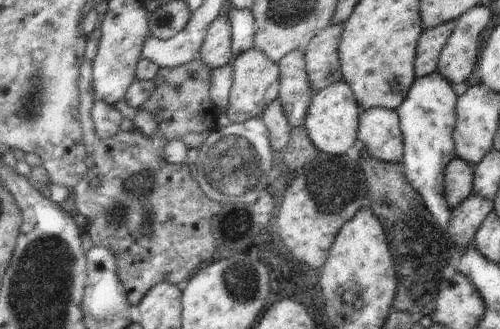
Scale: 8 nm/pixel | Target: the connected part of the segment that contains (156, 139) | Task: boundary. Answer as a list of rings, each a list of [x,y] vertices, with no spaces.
[[[101,24],[87,36],[85,53],[79,70],[79,104],[80,120],[82,120],[83,139],[87,152],[88,172],[73,189],[77,212],[84,214],[87,225],[83,231],[90,234],[97,247],[106,247],[116,257],[117,271],[127,290],[127,298],[131,306],[138,306],[145,294],[158,283],[169,282],[177,285],[212,261],[218,248],[218,242],[212,235],[214,216],[222,204],[210,200],[200,188],[198,181],[192,177],[186,164],[170,164],[163,156],[164,147],[169,143],[163,134],[156,132],[145,135],[140,130],[119,131],[113,137],[100,140],[95,134],[91,117],[94,100],[93,62],[99,49]]]

